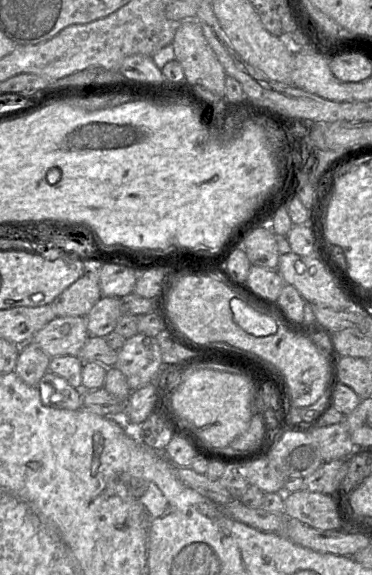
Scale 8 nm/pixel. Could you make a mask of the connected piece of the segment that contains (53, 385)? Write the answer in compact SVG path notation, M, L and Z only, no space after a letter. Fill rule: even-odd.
M48 371L38 384L42 403L55 409L82 408L82 390L71 386L64 378Z

